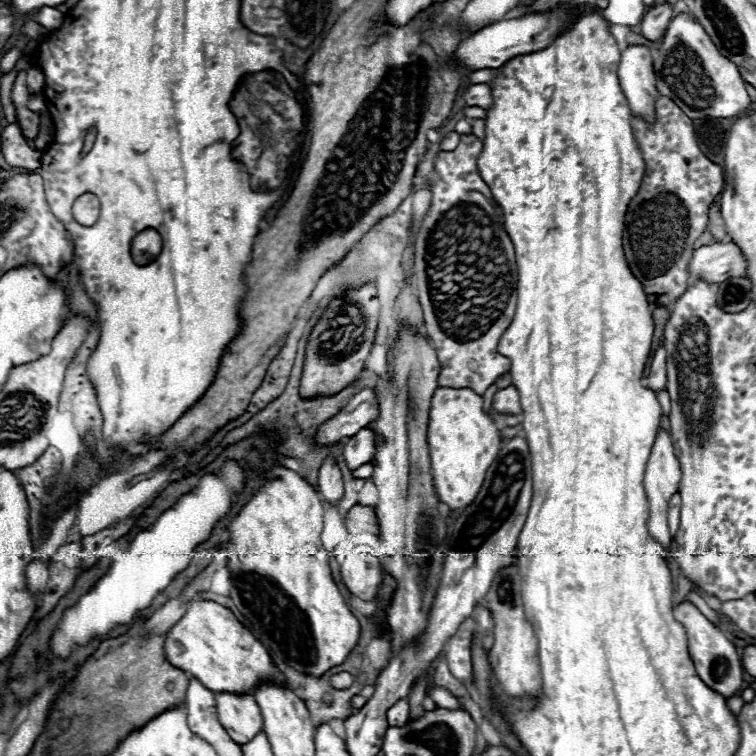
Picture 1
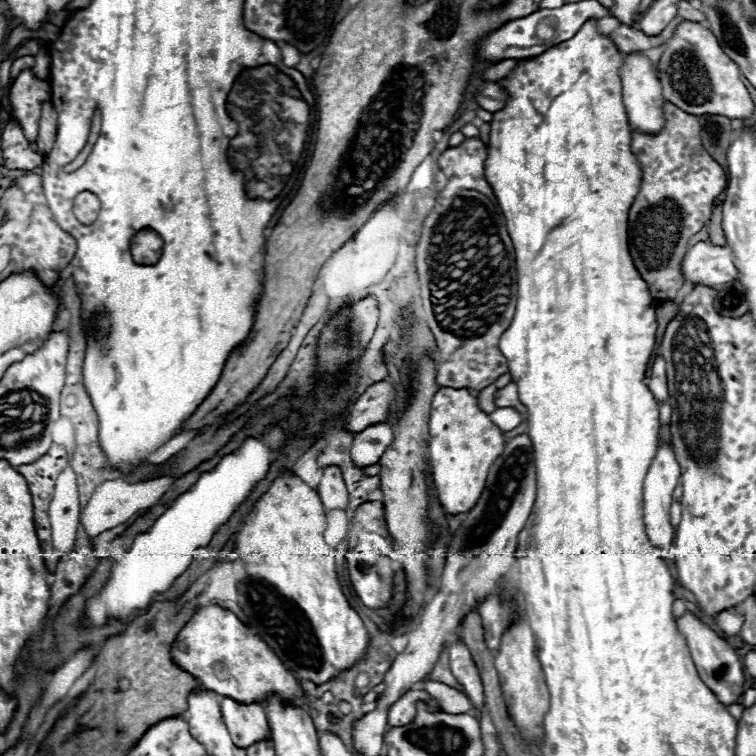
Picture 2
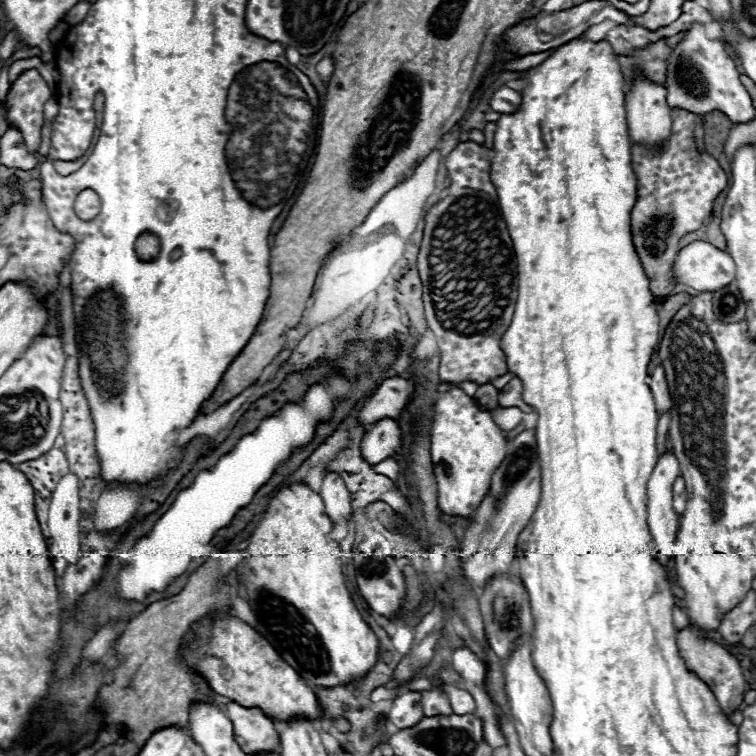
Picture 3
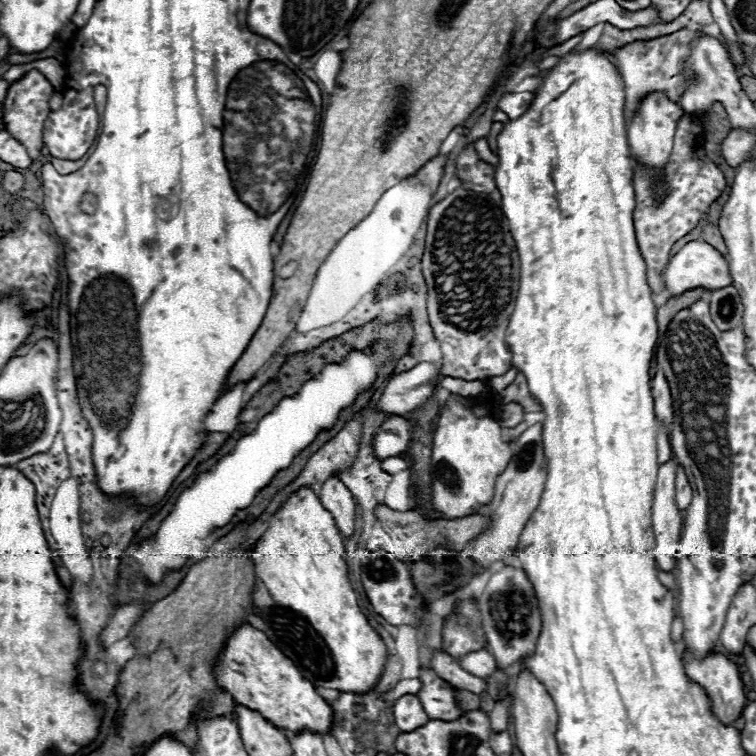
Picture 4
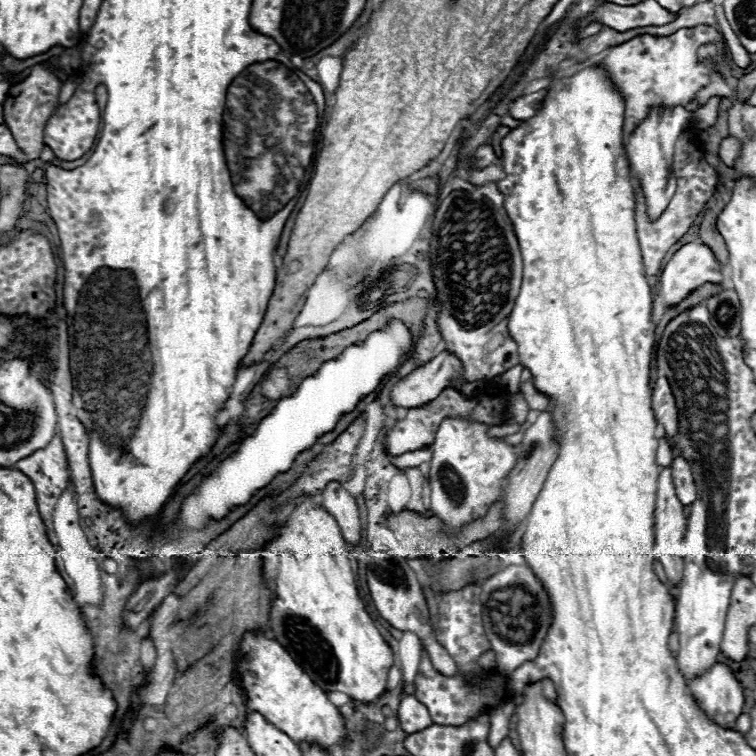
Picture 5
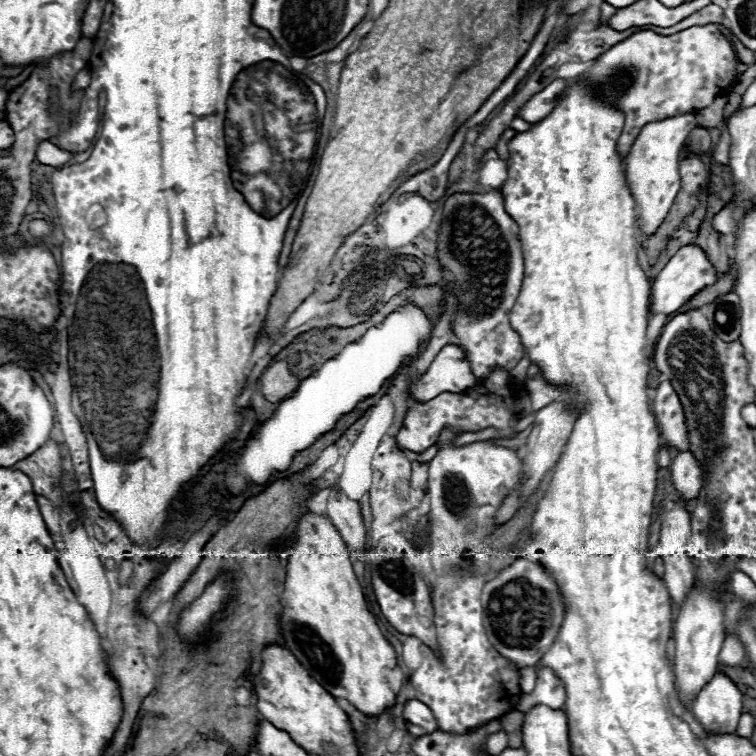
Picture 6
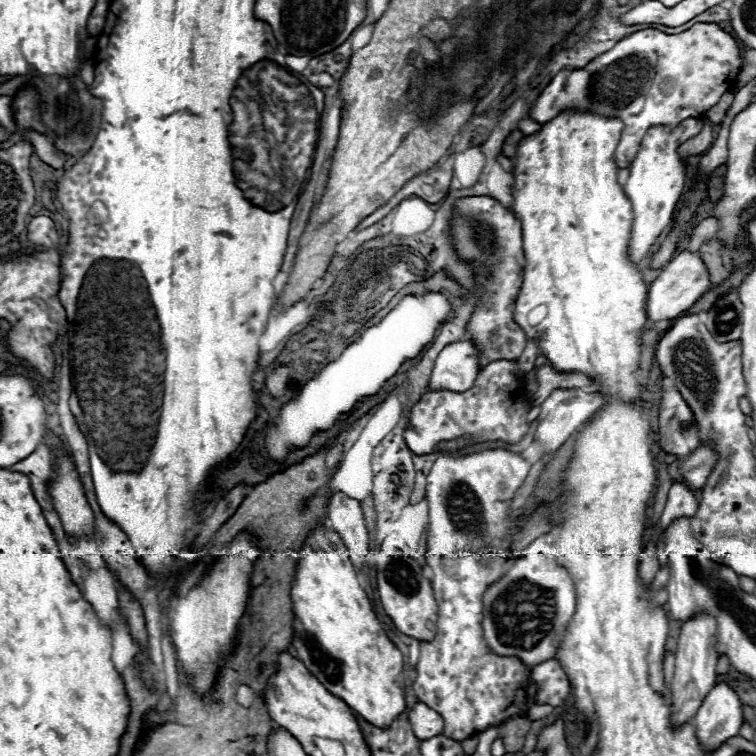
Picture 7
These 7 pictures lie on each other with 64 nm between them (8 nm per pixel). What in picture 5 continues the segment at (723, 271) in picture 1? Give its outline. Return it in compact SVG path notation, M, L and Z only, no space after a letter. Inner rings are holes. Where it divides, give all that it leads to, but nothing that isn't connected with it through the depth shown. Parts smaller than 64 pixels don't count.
M702 242L684 244L664 266L658 278L658 294L666 308L680 304L690 292L704 284L720 284L722 268L712 250Z

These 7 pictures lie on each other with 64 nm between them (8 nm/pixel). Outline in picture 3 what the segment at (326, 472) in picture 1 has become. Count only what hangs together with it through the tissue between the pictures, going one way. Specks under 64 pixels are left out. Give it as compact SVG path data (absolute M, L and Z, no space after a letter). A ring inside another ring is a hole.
M328 472L326 474L326 478L322 482L320 498L324 502L326 514L334 522L338 522L340 518L350 518L352 516L352 498L350 498L350 492L348 492L344 480L336 472Z

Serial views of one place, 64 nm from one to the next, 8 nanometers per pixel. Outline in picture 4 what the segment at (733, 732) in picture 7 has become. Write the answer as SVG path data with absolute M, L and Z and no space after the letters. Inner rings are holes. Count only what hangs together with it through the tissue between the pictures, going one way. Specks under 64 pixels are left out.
M710 654L706 660L698 662L690 656L684 656L684 666L686 666L686 674L692 682L696 682L698 686L702 686L702 690L708 694L710 702L712 702L712 712L714 716L730 726L736 718L740 718L744 706L746 706L746 694L744 694L744 684L742 678L738 674L738 668L724 656L724 654Z

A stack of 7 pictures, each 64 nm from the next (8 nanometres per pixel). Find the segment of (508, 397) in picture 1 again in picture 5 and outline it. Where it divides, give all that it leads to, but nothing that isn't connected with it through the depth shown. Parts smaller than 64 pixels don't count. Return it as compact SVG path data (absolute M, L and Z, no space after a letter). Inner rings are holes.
M528 372L524 374L524 382L520 384L520 392L524 394L530 410L540 410L542 412L542 410L546 410L550 406L550 398L546 394L542 394L542 392L536 390L536 386L532 384Z

